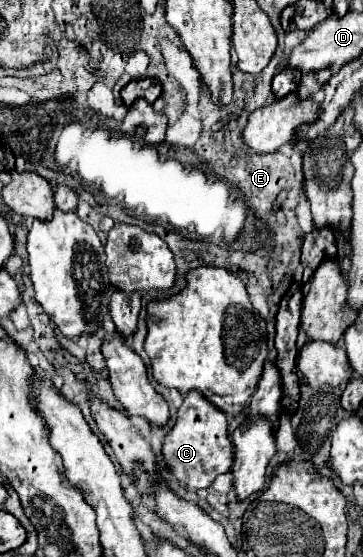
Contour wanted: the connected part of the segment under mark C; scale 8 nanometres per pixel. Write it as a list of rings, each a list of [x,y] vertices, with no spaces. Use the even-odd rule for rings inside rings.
[[[188,392],[184,404],[178,408],[176,426],[164,440],[164,460],[172,476],[190,492],[208,488],[218,474],[224,474],[232,468],[234,448],[226,432],[226,414],[222,414],[210,400],[200,392]]]

